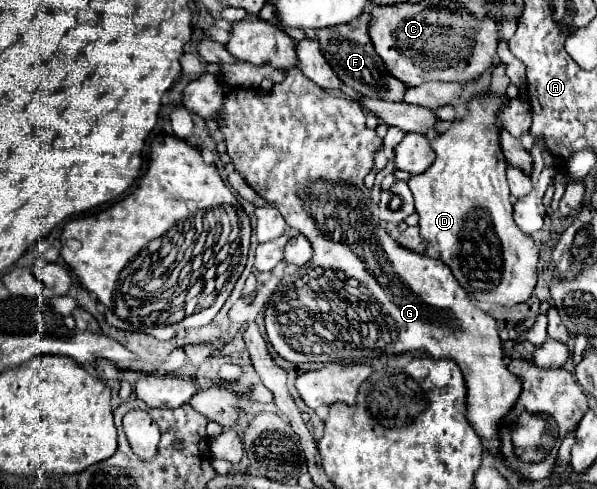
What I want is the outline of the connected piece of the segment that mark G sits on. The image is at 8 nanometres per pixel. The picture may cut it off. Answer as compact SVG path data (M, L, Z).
M254 17L234 23L226 49L240 61L286 69L286 79L282 83L274 83L268 93L260 93L260 89L230 91L224 99L222 115L216 119L236 171L268 205L276 207L286 223L304 235L314 249L308 265L298 269L292 277L288 277L288 281L284 277L274 289L264 309L268 341L274 351L290 363L350 363L354 359L370 359L414 349L424 349L432 357L454 359L462 369L468 387L468 421L484 439L486 449L496 457L498 467L502 469L504 461L498 455L498 427L520 397L522 387L520 379L506 369L498 325L490 315L478 309L478 305L452 277L448 265L428 255L404 249L382 225L374 227L370 213L370 189L366 189L364 177L374 165L374 153L382 147L382 139L364 125L366 115L358 101L334 97L300 73L296 67L294 45L292 37L268 21Z

